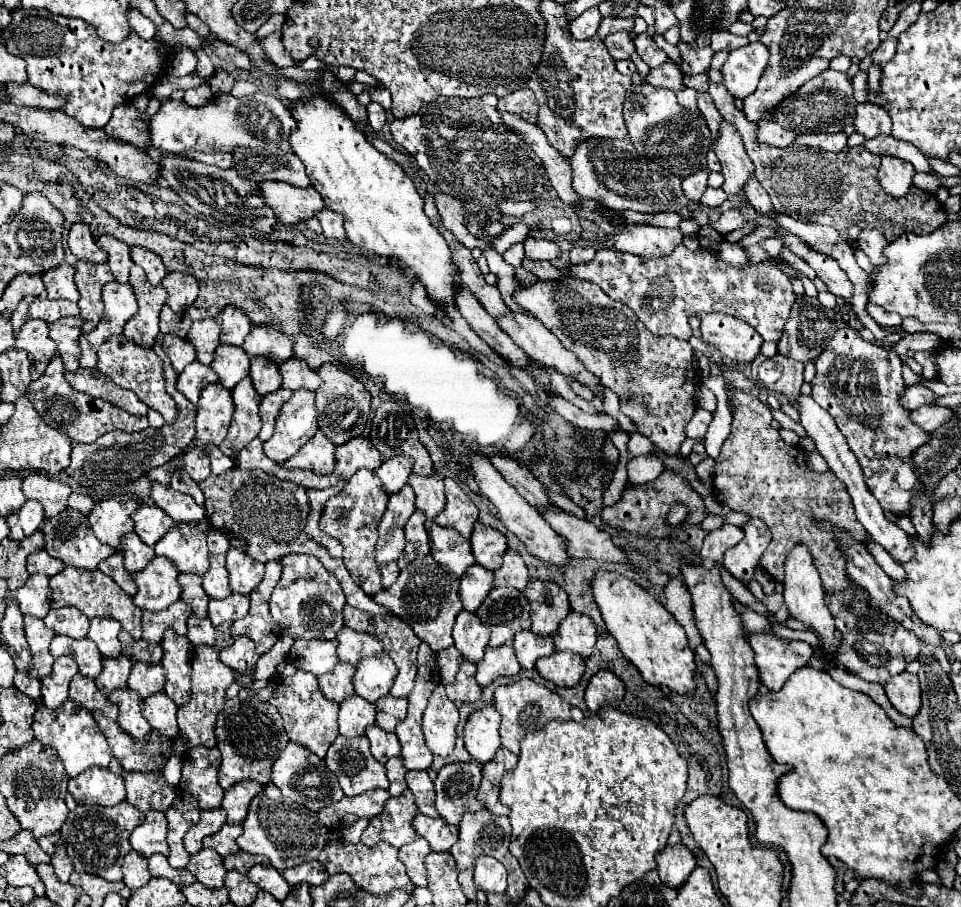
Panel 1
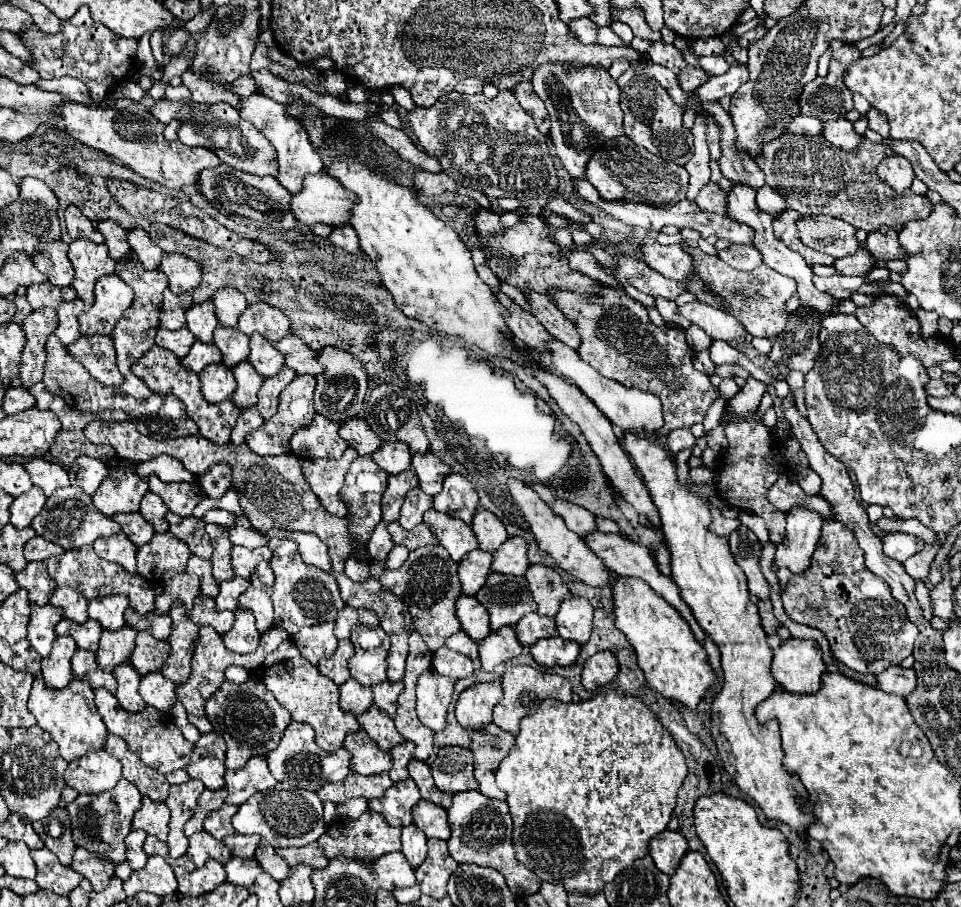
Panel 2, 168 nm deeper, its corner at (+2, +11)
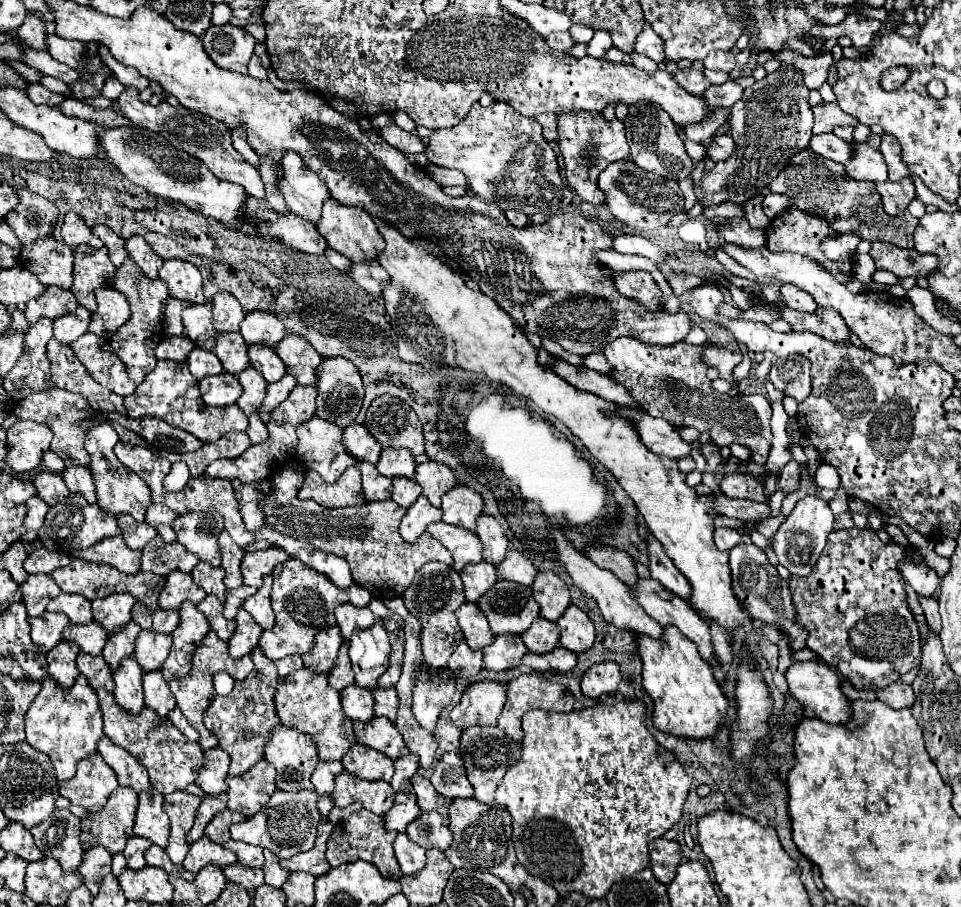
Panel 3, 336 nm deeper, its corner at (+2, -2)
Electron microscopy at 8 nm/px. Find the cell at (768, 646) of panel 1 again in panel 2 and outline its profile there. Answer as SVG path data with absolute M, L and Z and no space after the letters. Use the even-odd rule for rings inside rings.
M790 638L774 652L772 676L780 686L794 694L814 694L822 688L826 664L814 640Z

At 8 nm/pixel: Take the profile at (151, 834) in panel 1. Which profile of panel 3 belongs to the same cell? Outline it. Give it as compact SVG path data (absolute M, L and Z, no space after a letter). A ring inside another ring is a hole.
M150 787L150 791L142 791L138 795L138 811L136 811L136 823L134 823L134 835L150 839L158 847L168 845L168 835L170 835L170 823L168 815L162 809L164 797Z

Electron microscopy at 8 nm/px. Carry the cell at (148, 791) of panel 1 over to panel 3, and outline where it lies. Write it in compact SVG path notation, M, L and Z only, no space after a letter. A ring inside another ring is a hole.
M104 737L98 743L98 753L114 769L120 785L132 787L136 793L150 789L150 779L148 779L146 767L140 765L134 757L130 757L130 753L126 749L114 745L108 737Z

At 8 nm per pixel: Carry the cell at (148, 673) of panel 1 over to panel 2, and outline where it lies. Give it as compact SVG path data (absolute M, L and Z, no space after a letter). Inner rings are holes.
M138 632L136 648L134 648L132 656L130 656L130 662L144 676L148 672L160 670L164 660L168 658L168 654L170 654L168 640L154 640L152 634Z

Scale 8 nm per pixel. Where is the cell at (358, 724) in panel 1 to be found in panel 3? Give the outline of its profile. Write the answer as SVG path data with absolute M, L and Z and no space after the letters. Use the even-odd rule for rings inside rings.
M350 685L340 693L340 697L342 697L342 709L348 719L368 723L374 717L372 691L366 691L358 685Z

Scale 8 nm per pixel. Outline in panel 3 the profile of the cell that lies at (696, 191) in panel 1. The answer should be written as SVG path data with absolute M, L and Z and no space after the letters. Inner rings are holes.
M714 217L712 221L706 219L712 225L712 231L716 231L720 237L724 237L730 243L738 243L740 247L746 249L758 249L758 247L766 247L766 235L764 229L752 229L746 219L740 217L732 217L732 219L724 219L724 217Z

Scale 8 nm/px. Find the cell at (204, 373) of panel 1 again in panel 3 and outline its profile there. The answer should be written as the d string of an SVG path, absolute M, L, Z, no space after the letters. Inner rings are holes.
M194 347L188 355L188 367L190 367L190 373L200 381L208 375L218 375L222 373L222 363L220 359L210 353L210 351L204 351L200 347Z

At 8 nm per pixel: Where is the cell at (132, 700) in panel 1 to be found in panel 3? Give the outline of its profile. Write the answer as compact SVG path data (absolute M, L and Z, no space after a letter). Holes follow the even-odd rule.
M124 659L122 667L118 667L118 671L114 673L114 699L116 703L132 713L132 715L140 715L140 711L144 709L144 691L142 691L142 669L136 665L136 659Z

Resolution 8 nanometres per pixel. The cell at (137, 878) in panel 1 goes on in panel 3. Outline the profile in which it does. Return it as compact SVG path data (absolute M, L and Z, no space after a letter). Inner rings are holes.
M130 837L128 843L126 843L126 849L124 849L124 857L126 857L126 863L132 871L138 871L142 867L146 867L146 861L144 861L144 851L150 847L150 839L142 839L142 837Z

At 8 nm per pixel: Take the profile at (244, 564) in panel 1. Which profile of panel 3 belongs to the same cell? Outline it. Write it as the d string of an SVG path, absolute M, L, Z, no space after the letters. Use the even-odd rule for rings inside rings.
M266 549L266 551L256 551L256 553L246 553L242 559L242 577L244 577L244 585L248 587L262 587L262 577L272 573L272 569L286 561L288 555L282 549Z

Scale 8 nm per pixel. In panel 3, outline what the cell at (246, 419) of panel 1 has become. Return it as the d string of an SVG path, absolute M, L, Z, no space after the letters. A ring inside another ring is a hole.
M252 367L244 369L244 371L238 375L238 381L240 381L242 387L244 387L244 391L242 391L240 399L238 399L238 407L240 407L246 415L252 415L252 413L256 413L256 411L260 409L262 399L264 399L264 395L266 395L266 385L268 385L268 383L266 383L264 377L262 377L258 371L254 371Z

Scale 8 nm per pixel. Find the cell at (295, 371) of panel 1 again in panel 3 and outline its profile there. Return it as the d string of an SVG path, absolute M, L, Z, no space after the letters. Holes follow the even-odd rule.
M284 337L276 347L276 355L284 361L286 373L294 375L300 385L316 385L316 367L322 363L322 357L306 339Z

